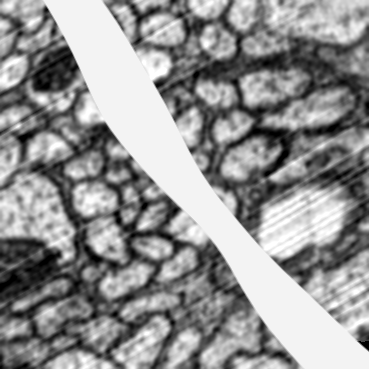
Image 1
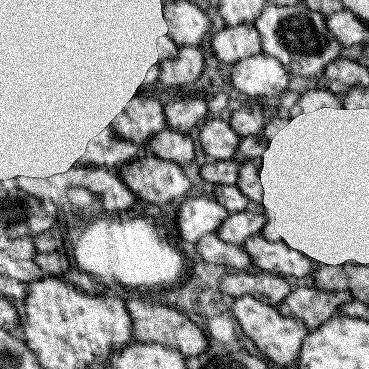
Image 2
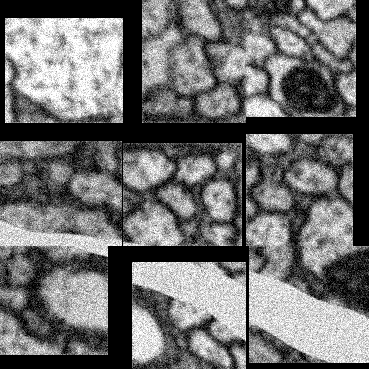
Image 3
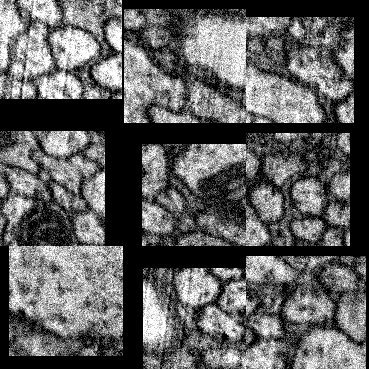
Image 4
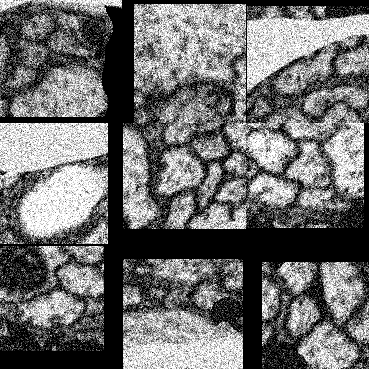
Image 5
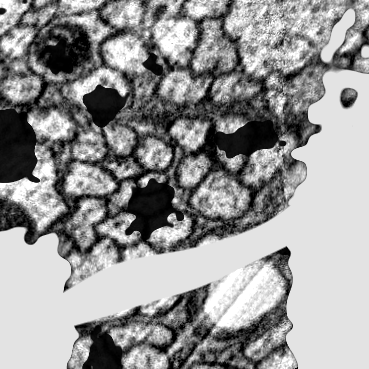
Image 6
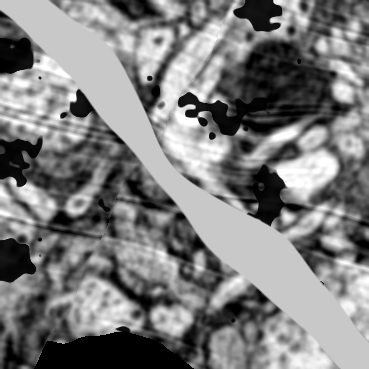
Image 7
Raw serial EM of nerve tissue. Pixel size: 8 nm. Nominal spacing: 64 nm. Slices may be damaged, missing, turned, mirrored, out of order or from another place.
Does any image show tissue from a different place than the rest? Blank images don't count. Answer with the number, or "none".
7

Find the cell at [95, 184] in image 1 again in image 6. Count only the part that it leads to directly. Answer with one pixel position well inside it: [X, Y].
[85, 179]

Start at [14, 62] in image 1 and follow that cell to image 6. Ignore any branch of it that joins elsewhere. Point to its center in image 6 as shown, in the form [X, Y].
[14, 45]

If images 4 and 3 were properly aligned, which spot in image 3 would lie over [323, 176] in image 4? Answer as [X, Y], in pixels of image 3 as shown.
[236, 180]

